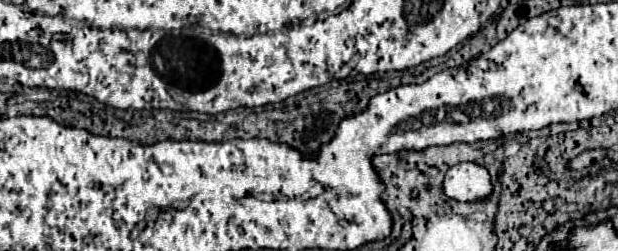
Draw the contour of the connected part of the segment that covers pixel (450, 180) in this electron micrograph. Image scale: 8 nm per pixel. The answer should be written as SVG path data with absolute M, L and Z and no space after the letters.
M459 163L445 175L445 193L455 201L481 201L491 193L491 179L487 169L477 163Z

